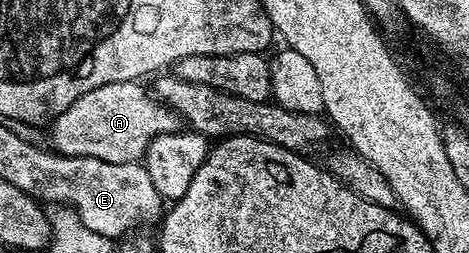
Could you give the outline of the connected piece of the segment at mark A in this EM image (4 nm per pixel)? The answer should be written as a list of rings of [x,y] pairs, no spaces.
[[[140,81],[116,82],[103,84],[103,88],[91,88],[91,92],[83,92],[71,108],[67,108],[56,118],[48,123],[49,142],[54,151],[66,154],[68,158],[94,158],[111,164],[127,164],[138,161],[144,155],[146,148],[153,138],[164,134],[175,134],[182,129],[183,123],[180,116],[169,107],[157,101],[156,97],[147,90]]]

